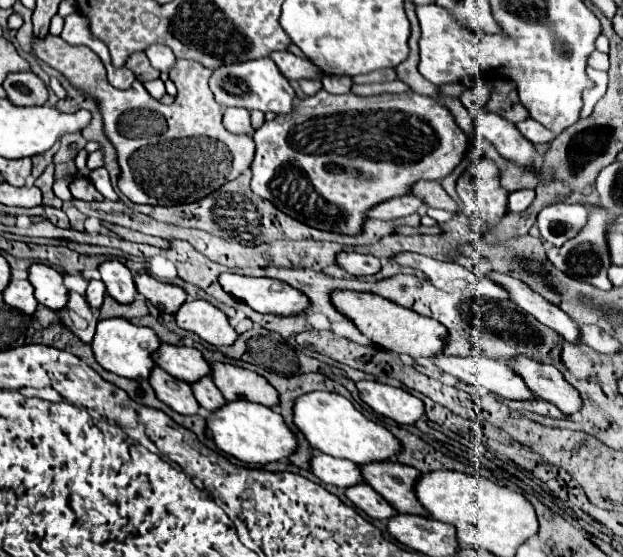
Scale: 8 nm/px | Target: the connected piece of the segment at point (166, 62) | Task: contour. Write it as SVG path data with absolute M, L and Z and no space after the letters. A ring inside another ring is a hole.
M154 44L154 46L146 48L144 54L148 56L150 64L152 64L154 68L158 68L160 72L168 72L168 70L172 68L174 60L176 60L176 56L172 54L172 50L170 50L168 46L164 46L164 44Z

